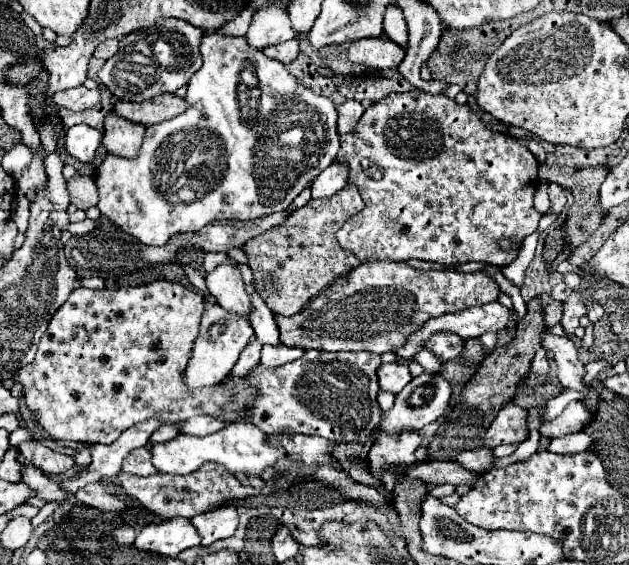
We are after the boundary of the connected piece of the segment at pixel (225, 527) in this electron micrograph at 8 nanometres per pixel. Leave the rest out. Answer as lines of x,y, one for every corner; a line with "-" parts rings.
234,506
218,508
212,512
204,512
192,518
194,528
202,538
202,546
210,546
220,538
228,538
234,534
238,524
238,512

